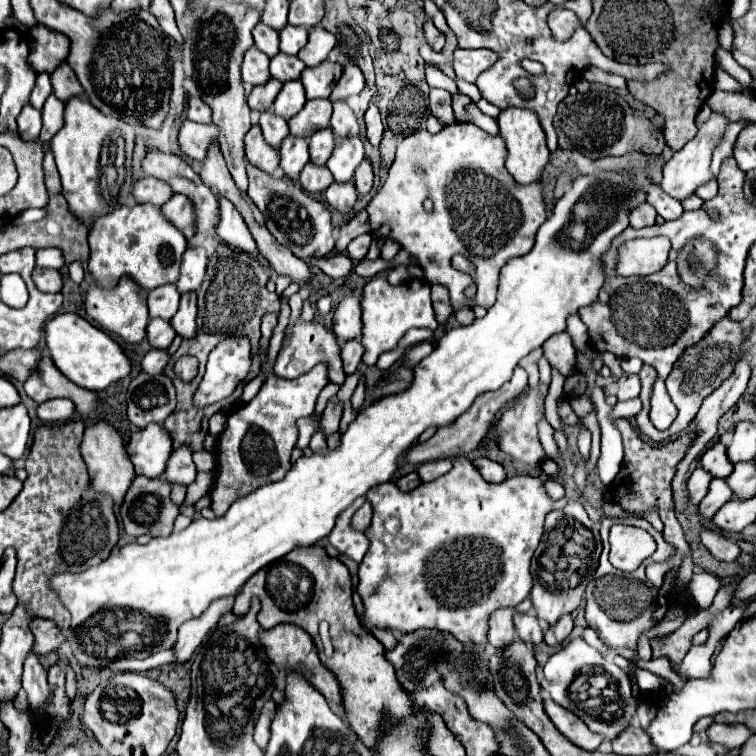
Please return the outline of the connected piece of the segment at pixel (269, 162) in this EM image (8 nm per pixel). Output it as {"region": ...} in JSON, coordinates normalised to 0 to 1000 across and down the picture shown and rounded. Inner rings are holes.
{"region":[[[335,167],[324,180],[324,206],[335,220],[351,225],[353,230],[361,230],[372,212],[369,196],[351,188],[343,167]]]}

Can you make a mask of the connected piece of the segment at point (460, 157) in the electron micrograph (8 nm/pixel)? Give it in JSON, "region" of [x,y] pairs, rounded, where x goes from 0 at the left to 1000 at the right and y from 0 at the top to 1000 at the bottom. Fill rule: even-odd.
{"region":[[[599,164],[599,169],[586,169],[578,177],[552,172],[525,193],[525,206],[520,220],[515,222],[509,243],[485,270],[491,310],[507,317],[515,315],[525,320],[541,336],[544,347],[554,347],[567,376],[591,378],[597,386],[599,410],[607,410],[612,405],[649,407],[655,402],[663,354],[671,349],[671,344],[694,339],[705,328],[708,310],[724,288],[724,275],[718,265],[721,246],[713,238],[697,246],[684,243],[679,233],[668,225],[668,204],[671,201],[665,183],[644,180],[628,164]],[[565,262],[573,265],[573,280],[560,278],[560,265]],[[604,333],[610,333],[628,349],[628,368],[612,360],[599,360],[597,339]],[[623,376],[631,378],[631,389],[626,394],[618,394],[615,381]]]}

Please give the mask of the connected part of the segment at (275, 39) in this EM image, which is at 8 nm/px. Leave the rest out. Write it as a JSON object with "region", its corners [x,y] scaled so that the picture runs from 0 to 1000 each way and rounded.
{"region":[[[343,29],[335,40],[335,50],[337,50],[337,61],[351,69],[356,77],[364,74],[369,69],[369,42],[351,34],[348,29]]]}

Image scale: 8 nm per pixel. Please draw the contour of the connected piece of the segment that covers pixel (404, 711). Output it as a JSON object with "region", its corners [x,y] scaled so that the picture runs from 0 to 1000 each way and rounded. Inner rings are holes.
{"region":[[[417,720],[414,722],[414,759],[409,759],[406,754],[398,757],[377,743],[351,749],[340,759],[335,759],[324,770],[321,780],[311,788],[308,810],[313,815],[327,812],[332,802],[332,791],[340,788],[345,794],[345,807],[340,812],[340,823],[345,825],[345,831],[356,833],[366,828],[369,823],[385,823],[406,833],[422,857],[422,868],[427,878],[433,878],[433,884],[443,889],[451,905],[454,934],[459,939],[464,963],[470,966],[470,971],[485,989],[496,989],[501,974],[507,971],[509,952],[515,950],[522,955],[536,947],[544,947],[546,926],[541,918],[530,913],[522,897],[522,886],[507,868],[509,857],[504,854],[504,849],[496,841],[480,836],[475,817],[470,812],[467,796],[464,796],[464,786],[467,786],[467,772],[464,772],[459,749],[451,746],[446,738],[433,735],[433,730]],[[422,823],[435,825],[440,868],[430,868],[427,862],[427,849],[422,844]]]}

